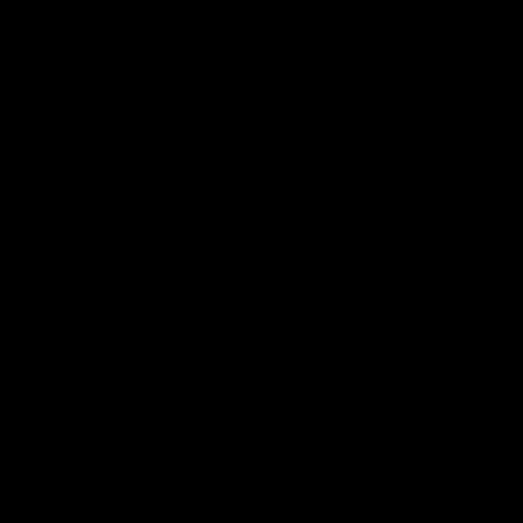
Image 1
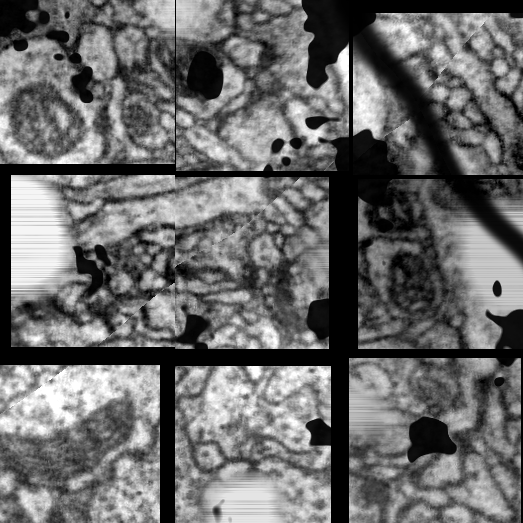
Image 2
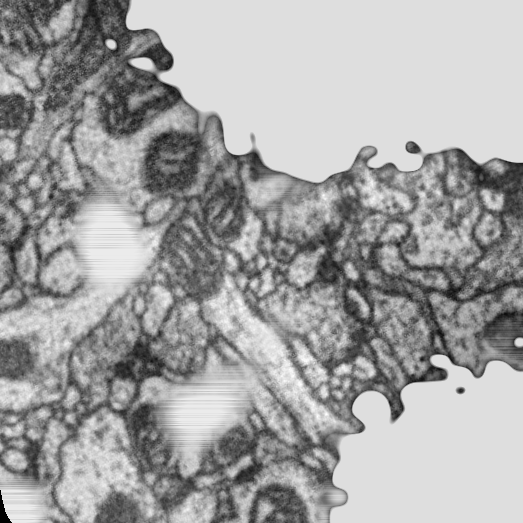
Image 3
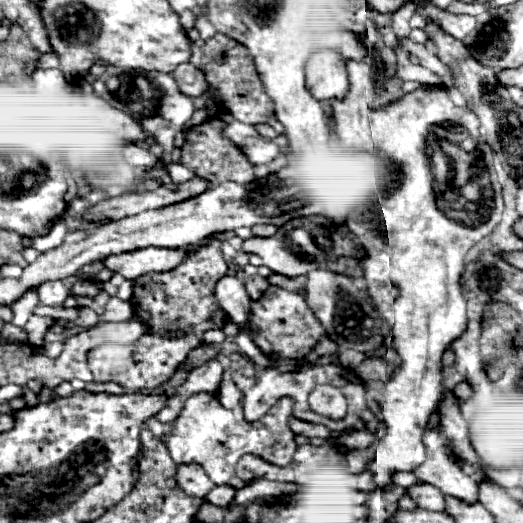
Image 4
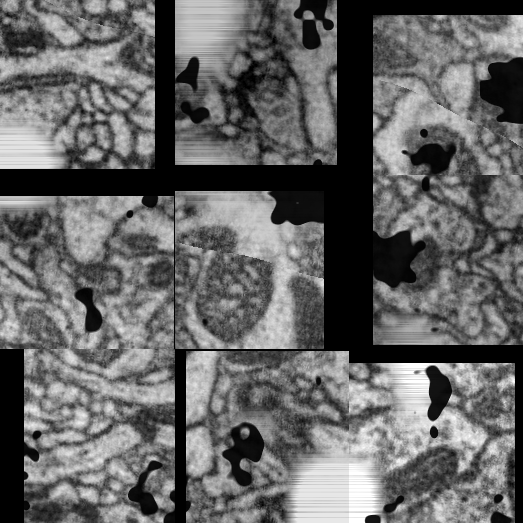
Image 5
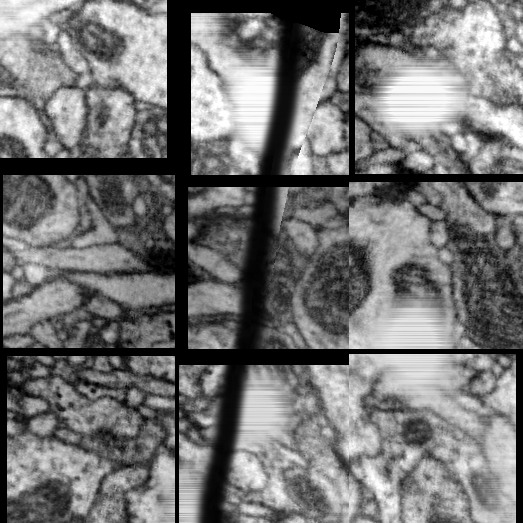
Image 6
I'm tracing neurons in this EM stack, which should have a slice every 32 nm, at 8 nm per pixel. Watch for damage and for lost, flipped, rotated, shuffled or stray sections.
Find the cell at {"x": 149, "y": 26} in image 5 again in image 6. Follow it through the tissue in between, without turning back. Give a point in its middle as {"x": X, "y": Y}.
{"x": 303, "y": 235}

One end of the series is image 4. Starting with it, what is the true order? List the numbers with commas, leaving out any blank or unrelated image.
4, 3, 2, 6, 5

